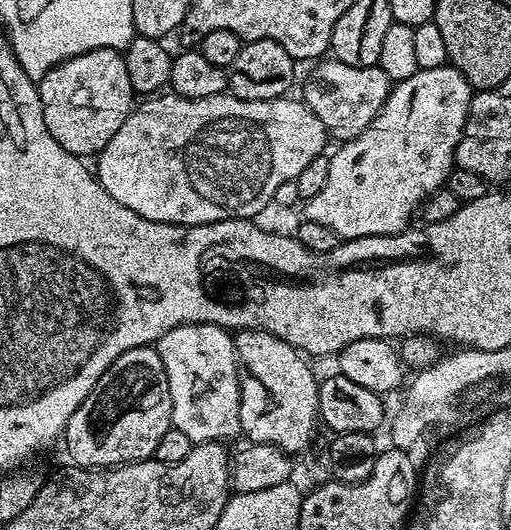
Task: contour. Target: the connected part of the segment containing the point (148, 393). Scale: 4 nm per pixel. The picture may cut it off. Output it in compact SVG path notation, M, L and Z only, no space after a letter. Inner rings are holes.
M151 345L134 347L101 373L89 397L69 417L65 432L68 460L77 467L102 469L150 459L171 426L169 381L159 352Z

